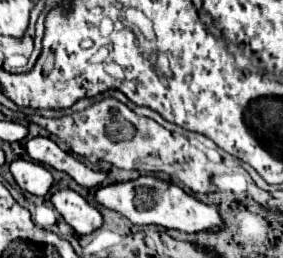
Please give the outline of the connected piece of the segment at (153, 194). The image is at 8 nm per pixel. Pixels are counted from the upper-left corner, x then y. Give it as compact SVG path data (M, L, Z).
M140 176L136 180L128 182L114 182L106 186L94 188L94 200L114 212L120 212L134 224L158 224L164 228L174 228L182 232L200 232L200 230L212 230L218 232L222 222L218 216L218 210L214 206L208 206L194 196L186 194L182 188L158 180L154 176Z

